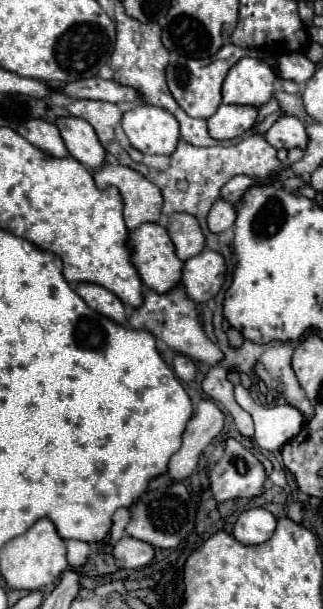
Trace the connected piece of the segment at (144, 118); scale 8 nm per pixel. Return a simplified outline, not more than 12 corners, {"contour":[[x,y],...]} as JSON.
{"contour":[[141,104],[121,124],[143,154],[173,154],[179,122]]}

